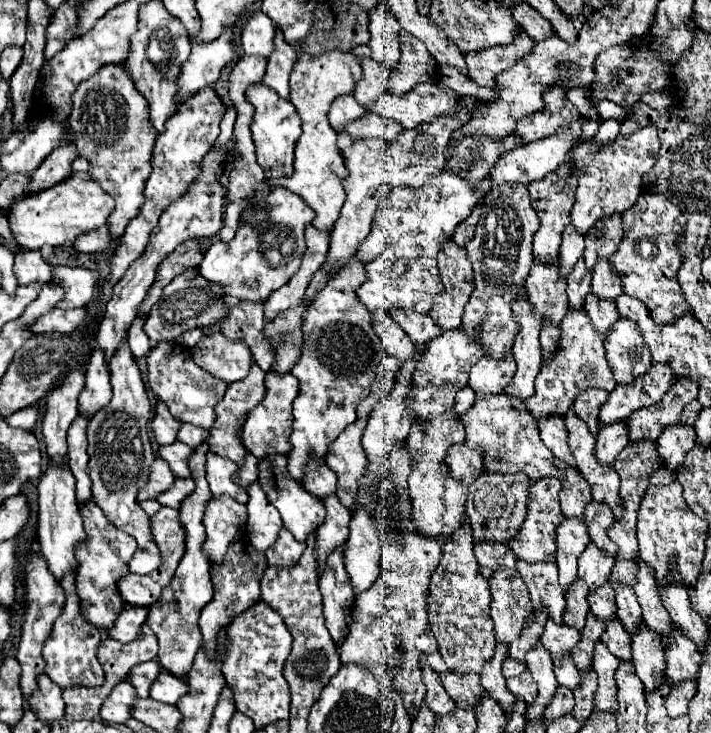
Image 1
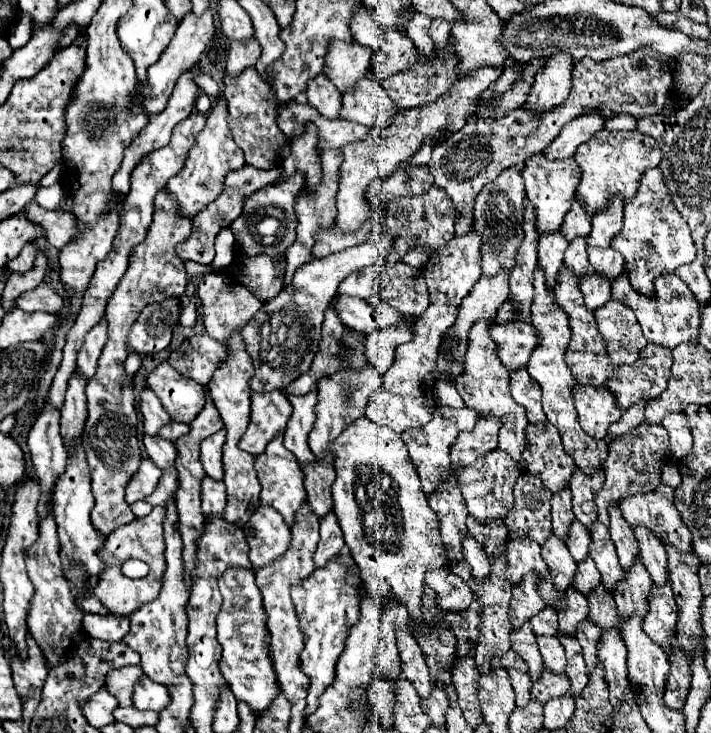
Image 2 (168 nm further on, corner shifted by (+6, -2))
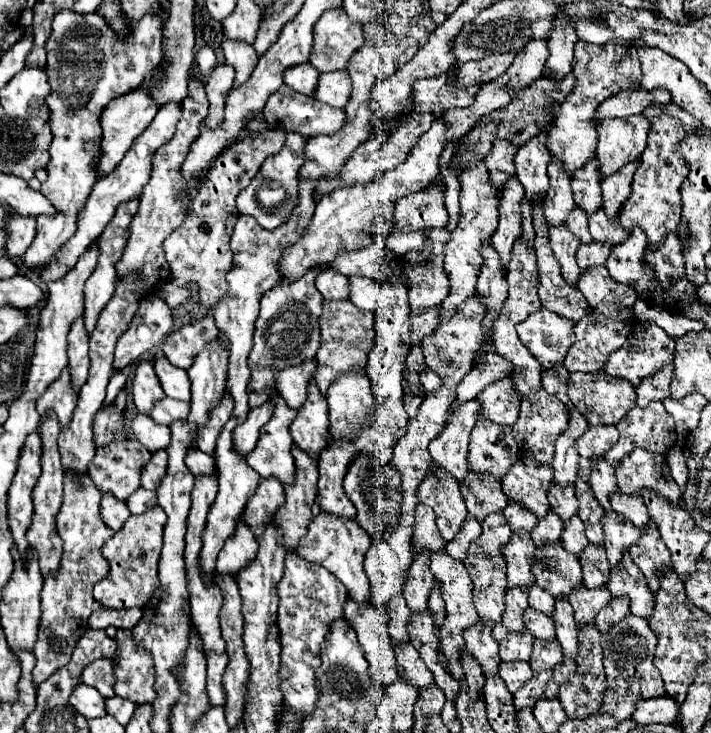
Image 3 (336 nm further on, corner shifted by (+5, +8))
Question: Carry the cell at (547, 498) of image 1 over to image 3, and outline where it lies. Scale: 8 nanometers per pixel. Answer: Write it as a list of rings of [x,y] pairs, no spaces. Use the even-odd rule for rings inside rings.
[[[520,457],[512,465],[512,469],[504,475],[502,489],[504,489],[504,493],[506,493],[506,497],[510,501],[516,501],[516,503],[524,505],[528,511],[532,511],[540,519],[540,517],[546,517],[548,509],[550,509],[550,505],[548,505],[548,489],[552,487],[552,477],[554,477],[552,467],[540,465],[534,459],[530,459],[530,457]]]

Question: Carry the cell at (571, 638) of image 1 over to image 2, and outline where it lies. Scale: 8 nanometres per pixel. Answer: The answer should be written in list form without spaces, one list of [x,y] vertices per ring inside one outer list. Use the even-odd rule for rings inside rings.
[[[547,605],[543,607],[535,617],[531,617],[531,627],[535,635],[557,635],[557,619],[555,619],[555,611]]]

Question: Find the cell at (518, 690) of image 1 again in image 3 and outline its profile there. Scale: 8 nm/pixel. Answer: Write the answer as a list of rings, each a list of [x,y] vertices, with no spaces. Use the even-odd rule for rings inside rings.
[[[516,661],[516,663],[502,663],[500,665],[500,677],[504,679],[506,687],[510,689],[510,693],[516,693],[528,679],[532,679],[532,669],[528,663]]]

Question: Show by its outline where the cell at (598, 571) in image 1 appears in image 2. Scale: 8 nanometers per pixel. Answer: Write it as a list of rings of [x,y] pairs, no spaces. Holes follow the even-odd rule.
[[[573,519],[569,525],[569,531],[567,531],[567,547],[577,563],[579,563],[579,559],[589,555],[589,543],[591,543],[591,537],[589,537],[587,527],[583,527],[583,523],[579,523],[579,519]]]

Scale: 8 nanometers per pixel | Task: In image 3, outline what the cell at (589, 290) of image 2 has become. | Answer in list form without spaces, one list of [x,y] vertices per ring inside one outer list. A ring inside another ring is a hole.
[[[606,243],[580,245],[580,249],[576,251],[576,259],[578,259],[580,269],[590,269],[590,267],[596,267],[596,265],[606,265],[610,251],[612,249]]]

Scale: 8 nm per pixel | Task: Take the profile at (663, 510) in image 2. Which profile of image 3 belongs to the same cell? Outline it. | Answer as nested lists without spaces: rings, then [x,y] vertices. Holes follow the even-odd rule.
[[[634,449],[628,457],[624,457],[624,461],[616,467],[616,479],[620,491],[626,495],[652,489],[670,503],[680,503],[682,499],[682,491],[676,481],[672,481],[664,455],[650,453],[646,449]]]

